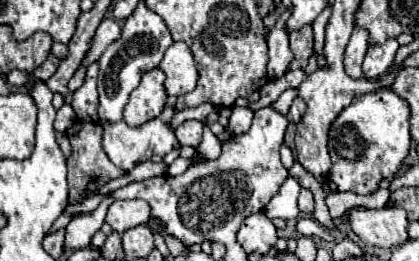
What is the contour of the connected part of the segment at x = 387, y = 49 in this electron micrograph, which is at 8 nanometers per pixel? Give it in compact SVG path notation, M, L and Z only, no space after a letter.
M396 38L386 40L384 44L370 46L368 52L366 52L366 58L364 58L364 66L362 66L364 68L364 76L366 78L382 76L394 64L398 48L400 48L400 44L396 42Z

